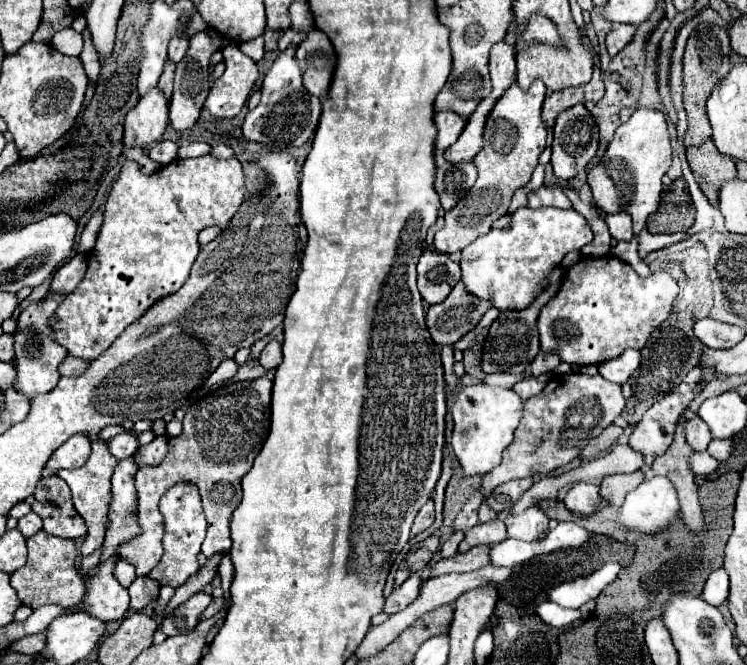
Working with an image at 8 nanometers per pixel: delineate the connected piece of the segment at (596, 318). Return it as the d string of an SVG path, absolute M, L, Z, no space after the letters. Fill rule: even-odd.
M613 255L583 257L565 273L557 297L541 309L537 321L541 351L557 353L561 361L579 367L615 359L625 349L641 351L649 335L669 317L677 293L677 281L667 271L639 277L631 265Z

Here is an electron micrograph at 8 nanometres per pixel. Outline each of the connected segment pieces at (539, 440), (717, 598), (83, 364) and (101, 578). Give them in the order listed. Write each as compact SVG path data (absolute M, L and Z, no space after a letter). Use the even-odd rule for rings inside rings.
M571 373L571 375L557 375L547 389L543 389L543 393L531 397L529 401L525 401L525 415L523 421L519 425L519 429L515 431L515 439L513 443L503 451L503 459L501 463L489 471L483 477L483 491L493 491L497 485L507 483L511 479L523 479L523 477L531 477L531 475L547 475L549 471L567 465L569 461L573 461L575 457L579 457L579 453L583 451L583 447L597 437L607 425L613 423L613 419L623 411L625 407L625 397L621 395L621 385L619 383L611 383L607 379L603 379L601 375L585 375L585 373Z
M717 569L707 577L701 599L719 607L727 599L727 595L729 595L729 577L725 569Z
M67 355L65 361L59 365L59 373L61 375L81 375L87 367L89 367L89 361L83 361L83 359Z
M105 561L97 565L95 577L85 579L85 611L103 619L105 623L121 619L129 609L129 593L115 581L113 577L113 561Z

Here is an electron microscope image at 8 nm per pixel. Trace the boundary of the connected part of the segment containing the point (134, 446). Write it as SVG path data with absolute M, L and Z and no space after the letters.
M131 433L117 435L117 437L113 437L113 439L109 441L109 451L111 451L111 455L115 455L117 459L131 457L131 455L135 455L137 449L139 449L137 435L131 435Z

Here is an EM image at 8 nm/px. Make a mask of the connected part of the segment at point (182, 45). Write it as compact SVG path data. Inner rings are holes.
M175 35L175 37L171 39L171 45L169 45L169 59L171 59L173 63L179 63L179 61L185 57L187 47L189 47L189 41L187 41L183 35Z

